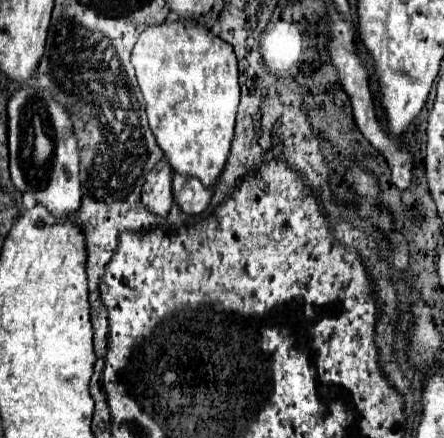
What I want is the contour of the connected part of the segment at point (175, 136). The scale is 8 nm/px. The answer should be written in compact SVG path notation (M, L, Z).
M175 21L149 27L137 39L131 63L145 97L145 111L173 173L197 177L207 189L215 187L225 171L237 105L239 71L233 47L193 21Z

